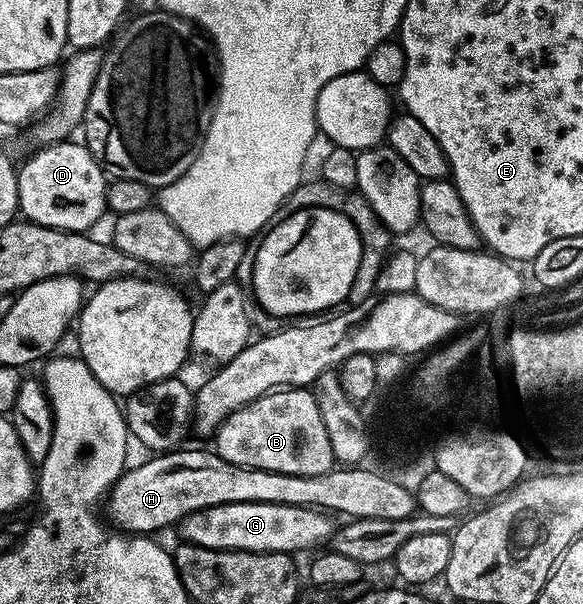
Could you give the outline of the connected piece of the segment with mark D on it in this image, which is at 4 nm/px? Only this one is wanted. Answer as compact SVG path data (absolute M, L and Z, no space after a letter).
M67 139L47 144L17 170L18 207L21 216L44 227L67 229L73 233L93 230L106 208L107 174L102 162L90 154L85 144Z

